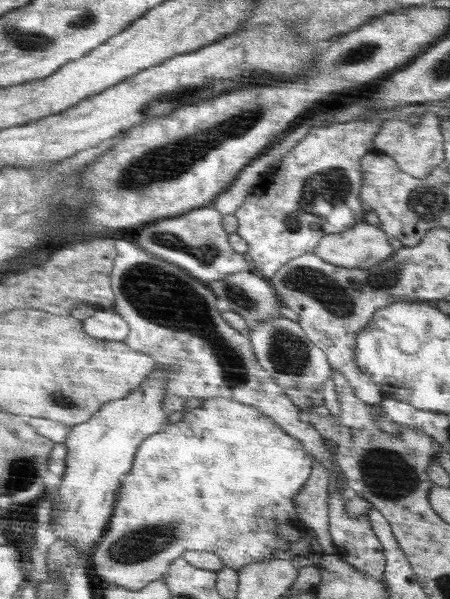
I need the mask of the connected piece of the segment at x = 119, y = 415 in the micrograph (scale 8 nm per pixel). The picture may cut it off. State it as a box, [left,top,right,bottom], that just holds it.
[44,364,174,554]

